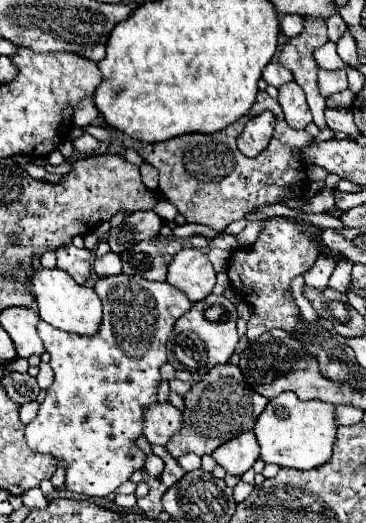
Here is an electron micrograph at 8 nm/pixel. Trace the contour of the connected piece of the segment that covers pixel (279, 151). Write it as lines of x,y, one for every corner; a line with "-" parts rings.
267,92
257,94
249,116
263,110
271,110
277,116
277,124
267,150
255,158
245,158
235,142
245,126
247,116
215,134
185,134
157,144
143,144
125,134
119,134
117,138
123,146
133,148
143,156
145,162
159,170
159,190
171,204
179,208
179,214
183,214
187,222
225,228
225,224
245,218
261,206
283,202
287,198
301,198
309,186
305,164
301,162
299,152
313,142
313,136
307,130
293,130
287,126
279,102
267,96

